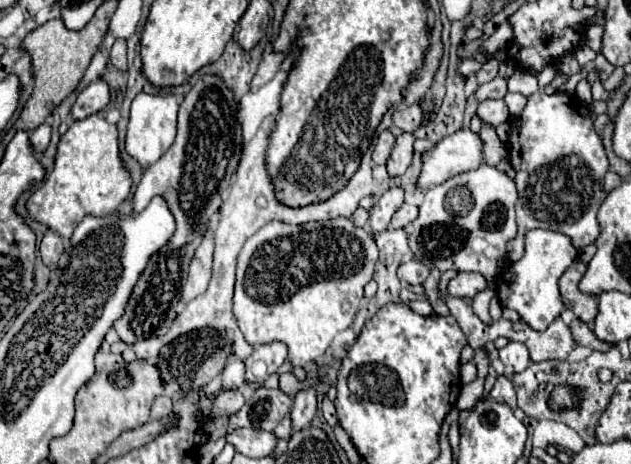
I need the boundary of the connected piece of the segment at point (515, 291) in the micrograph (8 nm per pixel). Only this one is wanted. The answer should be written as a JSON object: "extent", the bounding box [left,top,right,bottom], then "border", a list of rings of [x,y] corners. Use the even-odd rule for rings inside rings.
{"extent":[499,229,579,331],"border":[[[547,229],[529,231],[525,235],[525,255],[519,261],[511,263],[499,277],[499,303],[507,309],[517,311],[521,321],[531,325],[535,331],[545,331],[565,309],[557,281],[563,271],[577,259],[577,255],[579,251],[573,247],[567,235]]]}

